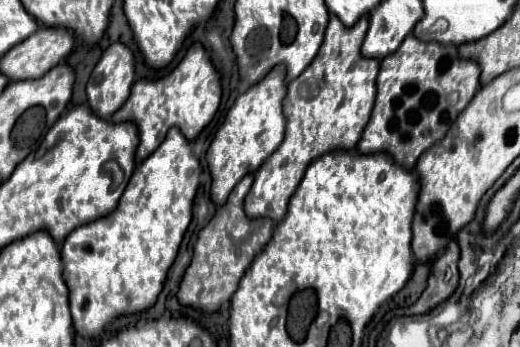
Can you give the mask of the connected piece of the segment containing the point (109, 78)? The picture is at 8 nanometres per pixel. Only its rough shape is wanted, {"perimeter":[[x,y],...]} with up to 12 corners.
{"perimeter":[[110,43],[96,63],[86,93],[102,119],[128,99],[134,53]]}

